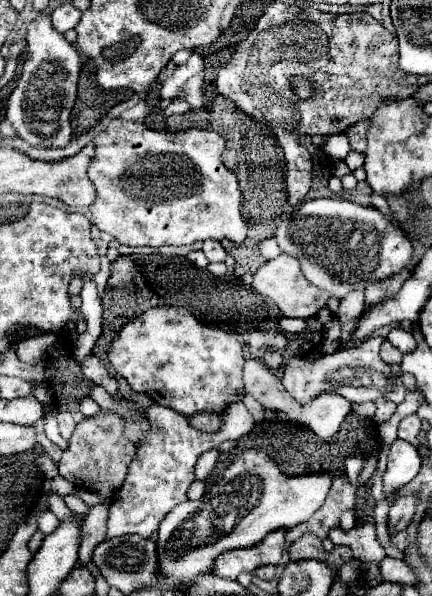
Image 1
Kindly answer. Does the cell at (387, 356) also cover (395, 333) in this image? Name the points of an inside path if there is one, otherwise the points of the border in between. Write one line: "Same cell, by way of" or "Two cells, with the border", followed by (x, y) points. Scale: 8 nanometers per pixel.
Two cells, with the border (387, 339), (396, 348), (398, 348), (400, 352), (403, 352), (403, 355)

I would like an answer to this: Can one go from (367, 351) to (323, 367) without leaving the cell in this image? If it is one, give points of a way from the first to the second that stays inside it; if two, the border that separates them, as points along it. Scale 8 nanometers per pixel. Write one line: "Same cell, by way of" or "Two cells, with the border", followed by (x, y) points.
Same cell, by way of (345, 359)

